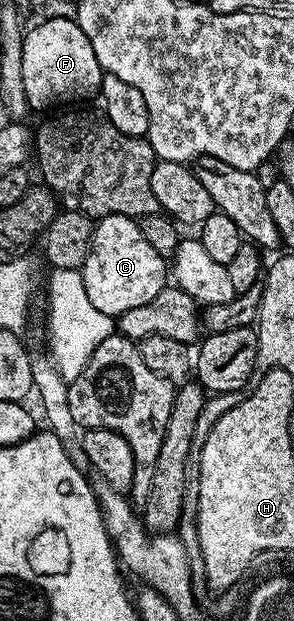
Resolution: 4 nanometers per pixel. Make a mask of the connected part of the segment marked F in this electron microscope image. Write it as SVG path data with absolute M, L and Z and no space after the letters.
M52 17L40 20L39 24L32 30L30 28L23 38L23 78L27 102L34 110L37 108L54 110L59 106L86 102L93 92L95 95L101 89L104 75L100 62L96 62L92 42L88 42L88 34L80 30L77 19Z

